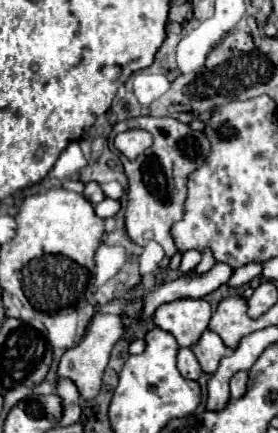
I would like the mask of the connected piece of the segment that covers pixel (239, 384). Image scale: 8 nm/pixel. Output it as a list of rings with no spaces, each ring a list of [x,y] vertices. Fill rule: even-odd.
[[[238,371],[230,379],[230,395],[232,397],[242,397],[246,393],[246,381],[248,381],[248,373],[246,371]]]

